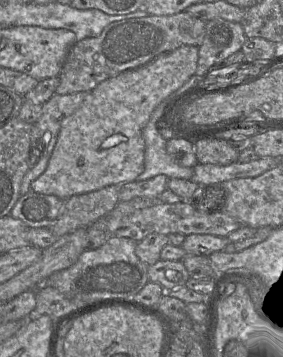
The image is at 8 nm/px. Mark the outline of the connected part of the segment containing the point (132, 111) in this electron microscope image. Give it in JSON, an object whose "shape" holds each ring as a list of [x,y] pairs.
{"shape":[[[184,45],[170,53],[156,57],[143,66],[126,70],[99,83],[88,92],[79,108],[62,121],[48,165],[45,171],[31,183],[31,189],[37,193],[54,195],[67,200],[74,195],[137,180],[145,169],[143,128],[154,109],[195,74],[197,62],[198,47]]]}

